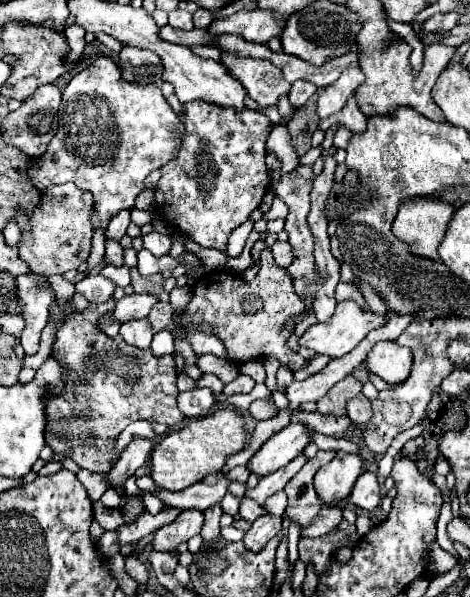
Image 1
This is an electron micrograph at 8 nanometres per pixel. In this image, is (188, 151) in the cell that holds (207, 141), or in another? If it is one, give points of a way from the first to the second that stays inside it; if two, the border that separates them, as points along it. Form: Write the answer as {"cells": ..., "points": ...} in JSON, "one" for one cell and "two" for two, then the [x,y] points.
{"cells":"one","points":[[198,149]]}

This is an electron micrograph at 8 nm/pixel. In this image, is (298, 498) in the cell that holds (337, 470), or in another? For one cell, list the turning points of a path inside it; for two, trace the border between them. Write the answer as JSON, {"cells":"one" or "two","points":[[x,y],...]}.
{"cells":"two","points":[[322,505],[321,499],[317,496],[314,487],[314,477],[325,464],[332,462],[333,458],[336,458],[337,452]]}

